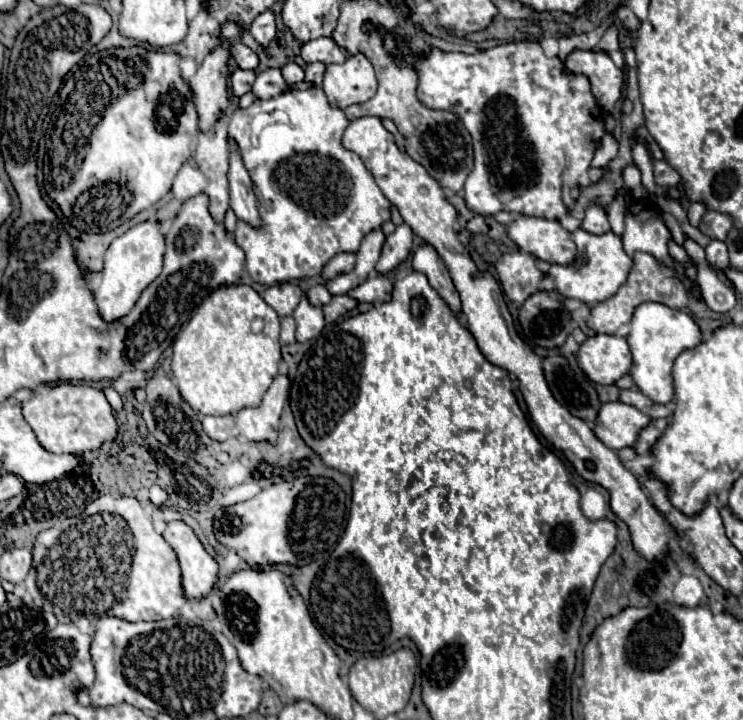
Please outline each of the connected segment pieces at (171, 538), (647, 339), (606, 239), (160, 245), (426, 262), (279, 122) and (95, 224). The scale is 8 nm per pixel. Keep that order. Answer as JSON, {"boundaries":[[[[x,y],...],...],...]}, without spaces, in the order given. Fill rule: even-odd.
{"boundaries":[[[[182,520],[168,522],[162,536],[174,548],[180,560],[184,594],[188,598],[206,596],[212,590],[214,578],[218,574],[216,560],[204,550],[194,530]]],[[[644,302],[636,308],[632,316],[632,328],[628,334],[628,344],[632,350],[632,380],[636,386],[658,404],[668,404],[674,400],[672,384],[672,364],[682,350],[696,348],[700,344],[700,328],[684,310],[668,308],[660,302]]],[[[578,228],[576,232],[572,232],[572,240],[578,246],[578,260],[568,268],[552,264],[548,272],[556,282],[556,290],[566,298],[576,298],[586,304],[596,304],[608,300],[608,296],[614,296],[620,284],[624,284],[624,280],[628,278],[628,272],[632,270],[634,264],[632,258],[622,248],[622,238],[616,236],[614,232],[596,236]]],[[[146,220],[136,224],[110,244],[104,256],[104,266],[100,272],[94,274],[90,284],[100,316],[104,320],[118,320],[132,310],[142,290],[162,272],[164,250],[166,238],[160,232],[158,220]]],[[[430,244],[418,246],[418,250],[412,256],[412,266],[418,272],[424,272],[432,284],[432,288],[438,290],[438,294],[448,302],[448,306],[454,310],[454,314],[460,316],[460,298],[452,284],[452,278],[448,274],[448,268],[444,266],[442,258]]],[[[320,88],[286,90],[270,100],[254,100],[248,108],[238,108],[228,124],[228,136],[236,140],[238,152],[248,168],[258,198],[258,212],[264,220],[260,240],[242,244],[242,222],[238,222],[234,238],[246,252],[246,270],[254,282],[264,286],[310,278],[322,274],[324,266],[340,252],[358,252],[362,238],[390,220],[390,202],[362,164],[360,156],[342,146],[342,134],[348,118],[342,108],[328,104]]],[[[144,46],[96,52],[96,80],[100,80],[100,88],[108,88],[108,92],[112,92],[112,100],[116,100],[116,104],[104,112],[100,128],[92,132],[88,152],[84,152],[84,160],[80,160],[80,168],[76,168],[76,176],[72,176],[72,184],[68,184],[68,192],[48,194],[58,202],[64,216],[84,232],[108,232],[166,196],[180,166],[190,158],[190,142],[198,132],[198,114],[192,90],[180,74],[180,56],[176,56],[176,52],[158,52]]]]}

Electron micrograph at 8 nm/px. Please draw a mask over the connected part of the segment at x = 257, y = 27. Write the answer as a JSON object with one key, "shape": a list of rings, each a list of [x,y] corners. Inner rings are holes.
{"shape":[[[266,10],[260,16],[256,16],[254,22],[252,22],[252,26],[250,26],[250,34],[256,38],[258,44],[266,46],[274,38],[274,34],[276,34],[274,12],[272,10]]]}

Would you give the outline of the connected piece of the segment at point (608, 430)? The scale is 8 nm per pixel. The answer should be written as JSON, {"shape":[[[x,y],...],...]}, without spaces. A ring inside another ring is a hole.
{"shape":[[[624,402],[602,404],[600,414],[594,422],[594,434],[612,450],[634,446],[642,428],[652,422],[650,416],[632,408]]]}

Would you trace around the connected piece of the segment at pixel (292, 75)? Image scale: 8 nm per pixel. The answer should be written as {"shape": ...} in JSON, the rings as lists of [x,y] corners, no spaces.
{"shape":[[[286,64],[282,68],[282,76],[288,82],[288,86],[298,84],[298,82],[304,82],[304,70],[298,64]]]}

